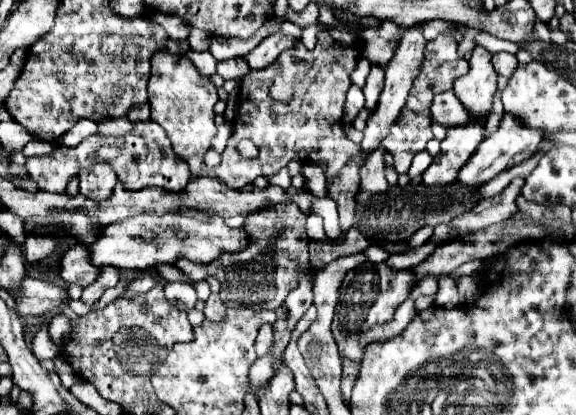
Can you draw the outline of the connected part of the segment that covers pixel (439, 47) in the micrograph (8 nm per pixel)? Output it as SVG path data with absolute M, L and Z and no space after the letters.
M445 32L441 36L437 36L435 40L427 42L425 46L425 58L421 64L421 72L413 82L413 88L407 96L407 102L401 110L401 116L397 118L397 122L391 126L391 134L389 134L389 142L393 144L391 148L395 152L389 152L395 158L395 170L397 172L407 172L411 166L411 160L415 156L417 150L425 148L425 144L431 140L431 118L429 118L429 106L433 104L433 96L439 92L445 92L449 88L453 88L453 82L461 76L465 76L465 70L469 70L469 62L465 58L459 58L457 54L457 38L453 32Z

